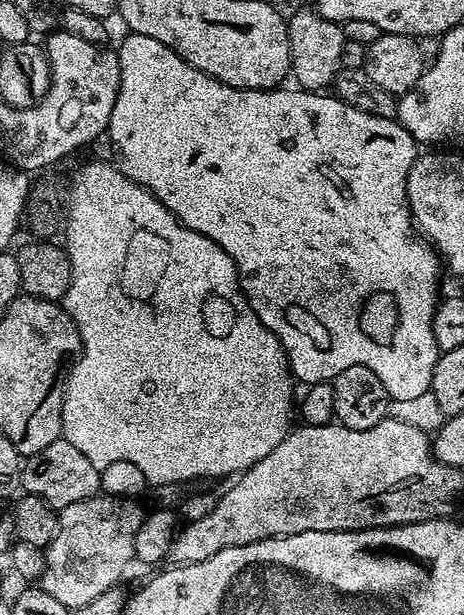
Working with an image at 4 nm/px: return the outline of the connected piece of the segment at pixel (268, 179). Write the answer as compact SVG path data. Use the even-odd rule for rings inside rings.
M127 33L125 37L126 39L124 39L119 46L116 46L118 63L122 69L120 72L120 92L116 96L116 104L112 108L112 116L110 117L110 125L108 127L108 139L110 138L111 144L114 145L114 154L118 157L118 159L116 159L116 165L124 176L128 176L136 184L140 184L144 187L145 190L151 190L185 226L208 236L213 242L220 244L220 248L224 248L224 252L228 252L232 256L232 260L238 269L238 281L241 285L242 292L245 294L248 304L256 312L256 316L280 340L282 350L286 353L286 360L290 364L291 375L293 375L299 383L302 381L302 384L330 382L340 372L344 372L344 368L363 366L364 368L372 368L372 372L376 372L376 376L380 376L380 384L384 384L387 399L412 400L415 396L424 396L430 393L432 372L434 371L435 364L438 362L438 355L440 353L436 340L434 339L434 312L440 301L440 295L438 295L438 266L440 270L440 258L436 253L435 247L431 245L425 237L419 236L416 233L414 220L410 215L410 206L406 202L406 181L408 180L408 172L412 168L414 159L417 158L420 153L419 143L414 141L414 137L412 137L412 135L394 118L381 118L375 114L369 114L366 110L361 110L352 104L348 104L343 98L337 97L333 93L315 92L301 88L293 88L294 90L286 90L287 88L241 90L235 86L224 84L204 72L200 72L195 66L185 62L172 48L160 44L160 40L152 40L152 36L140 36L139 34Z

